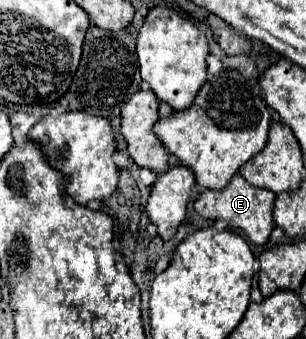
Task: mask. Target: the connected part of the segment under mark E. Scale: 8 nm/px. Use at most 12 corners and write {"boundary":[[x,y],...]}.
{"boundary":[[236,174],[224,190],[200,192],[194,210],[226,220],[254,244],[274,228],[274,192]]}

